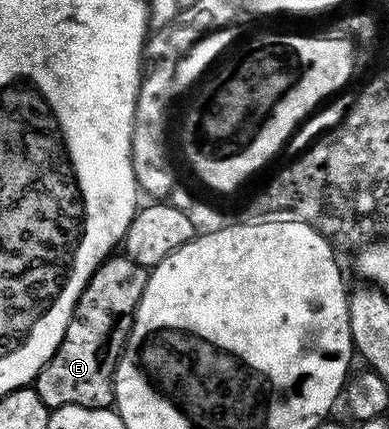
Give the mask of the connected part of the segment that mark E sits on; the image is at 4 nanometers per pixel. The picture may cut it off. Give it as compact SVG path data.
M125 255L107 257L91 275L75 303L57 351L32 382L32 388L40 395L47 409L53 411L65 405L93 409L113 406L114 364L118 362L118 354L124 344L124 323L133 318L147 276L143 266Z

